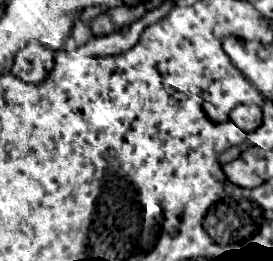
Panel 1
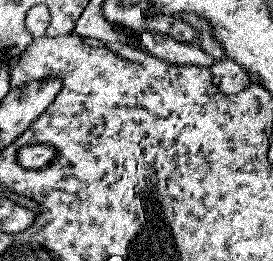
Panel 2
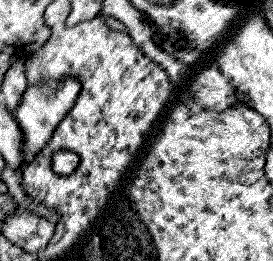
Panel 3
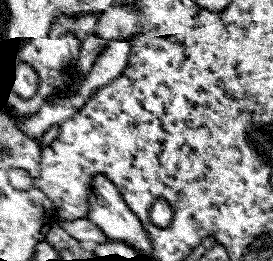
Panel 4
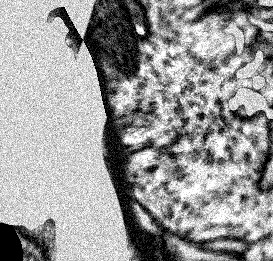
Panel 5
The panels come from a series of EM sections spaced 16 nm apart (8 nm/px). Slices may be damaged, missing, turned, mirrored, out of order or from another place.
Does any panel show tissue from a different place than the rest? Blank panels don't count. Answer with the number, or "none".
none

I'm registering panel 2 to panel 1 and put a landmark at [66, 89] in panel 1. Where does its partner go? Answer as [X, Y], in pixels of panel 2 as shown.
[203, 104]

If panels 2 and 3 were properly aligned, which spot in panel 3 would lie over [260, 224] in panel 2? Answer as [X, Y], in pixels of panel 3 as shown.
[246, 245]

